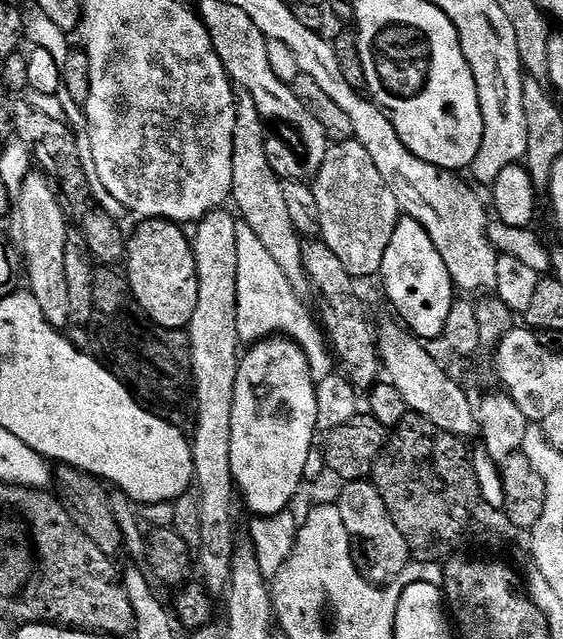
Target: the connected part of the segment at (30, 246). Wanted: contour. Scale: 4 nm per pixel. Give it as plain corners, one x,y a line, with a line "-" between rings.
32,171
17,194
17,217
23,232
23,257
27,260
29,292
37,299
41,315
54,329
63,331
71,325
69,290
65,279
65,243
69,226
63,214
64,202
42,172

